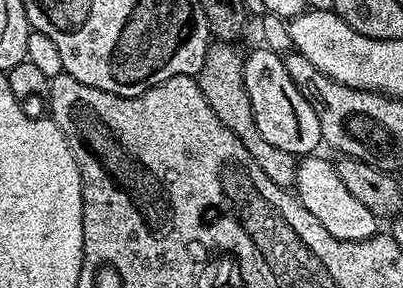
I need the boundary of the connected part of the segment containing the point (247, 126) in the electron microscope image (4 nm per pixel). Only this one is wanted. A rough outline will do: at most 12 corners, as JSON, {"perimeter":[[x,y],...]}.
{"perimeter":[[231,42],[208,47],[197,77],[213,114],[277,186],[295,182],[296,157],[265,142]]}

